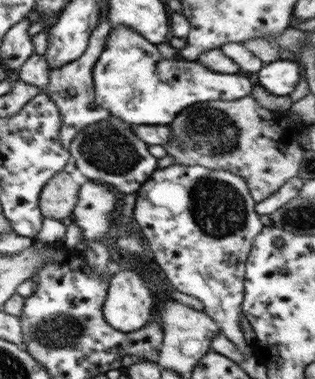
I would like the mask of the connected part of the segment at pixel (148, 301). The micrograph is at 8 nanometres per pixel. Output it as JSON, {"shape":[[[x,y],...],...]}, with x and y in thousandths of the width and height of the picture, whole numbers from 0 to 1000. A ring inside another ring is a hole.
{"shape":[[[390,702],[346,736],[327,834],[371,873],[444,873],[483,847],[492,794],[489,768],[457,726],[432,707]]]}

